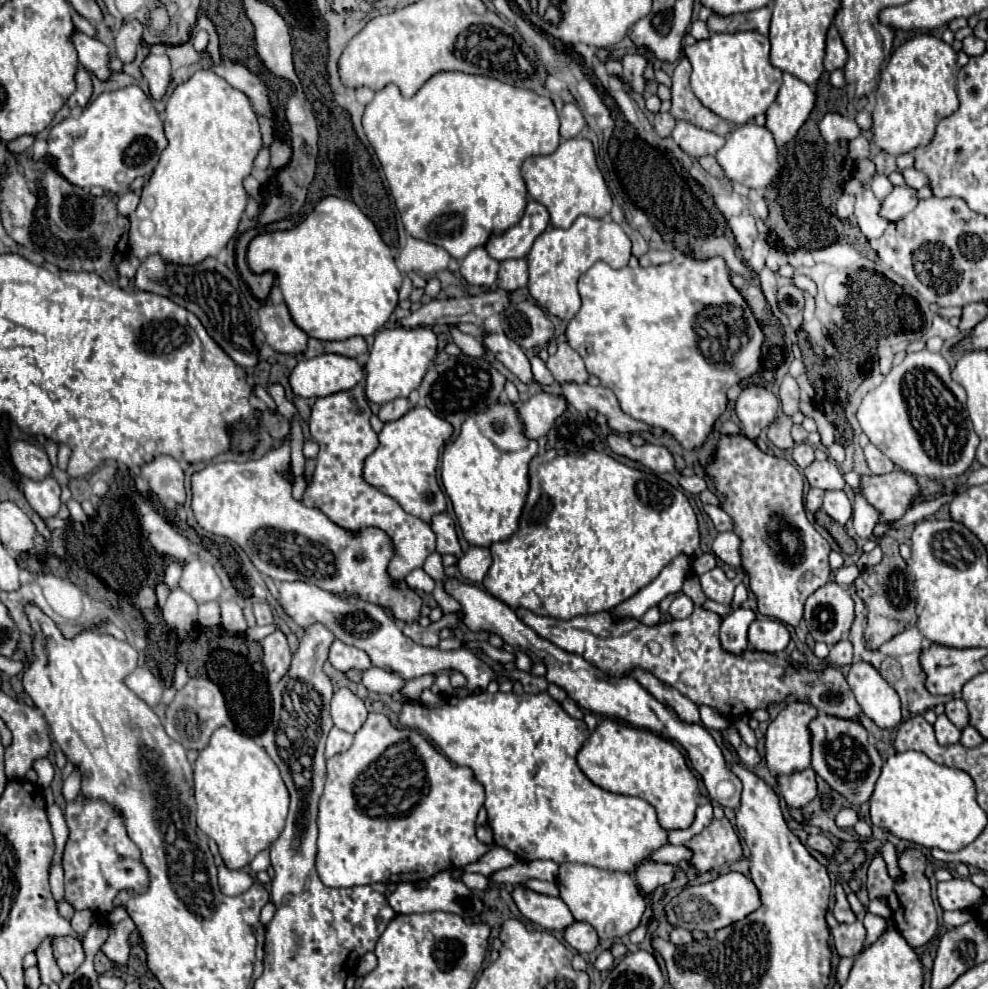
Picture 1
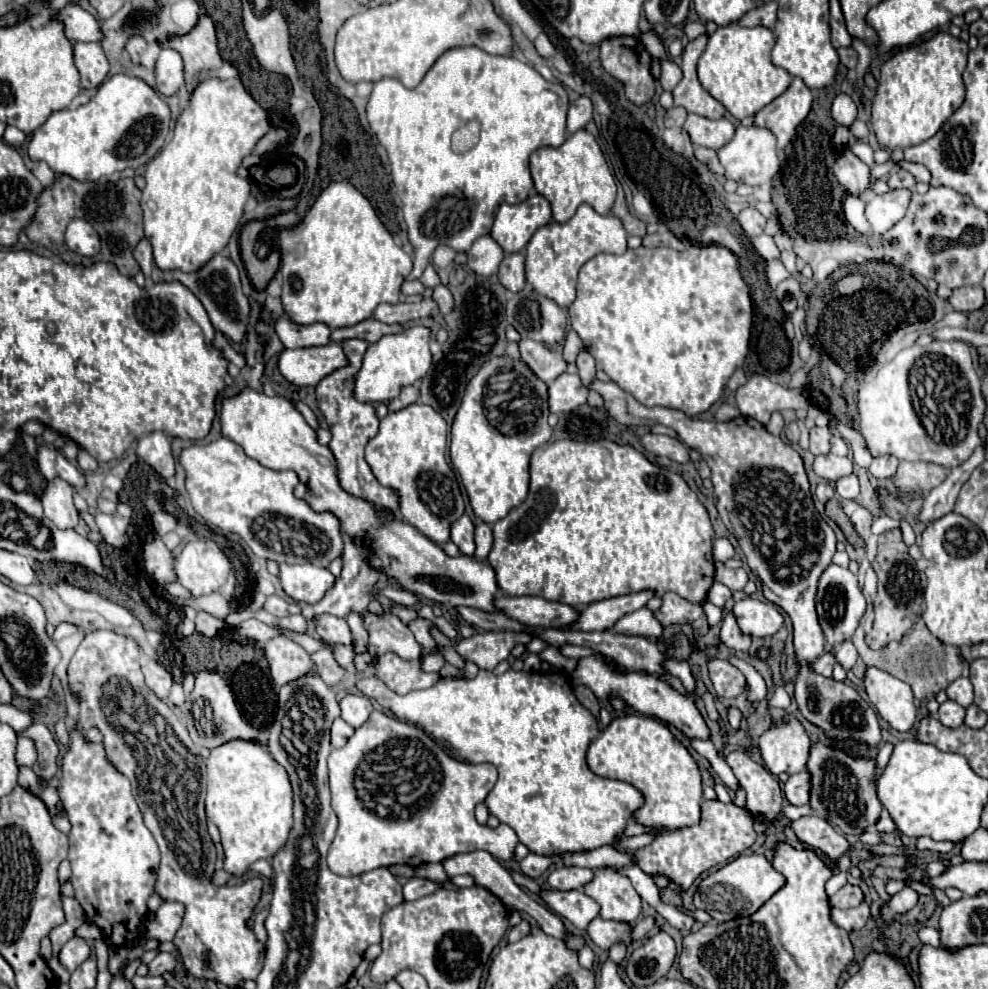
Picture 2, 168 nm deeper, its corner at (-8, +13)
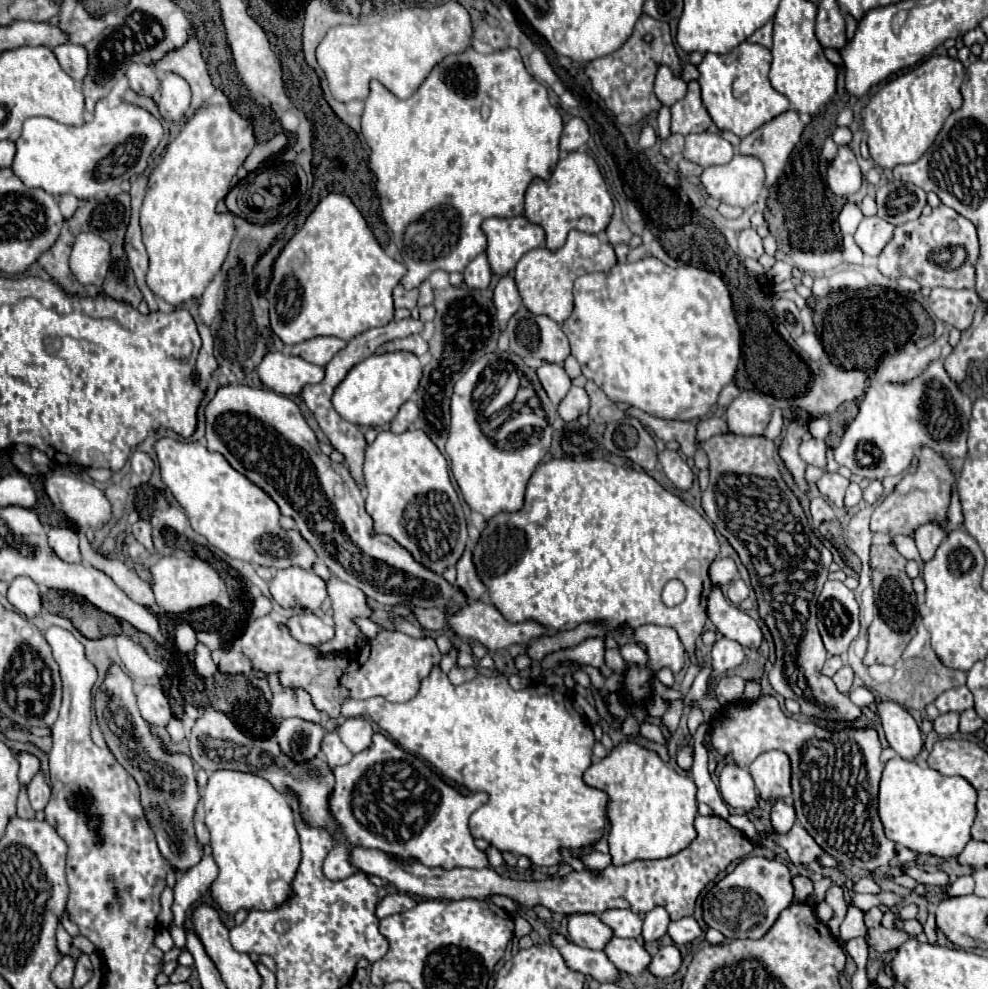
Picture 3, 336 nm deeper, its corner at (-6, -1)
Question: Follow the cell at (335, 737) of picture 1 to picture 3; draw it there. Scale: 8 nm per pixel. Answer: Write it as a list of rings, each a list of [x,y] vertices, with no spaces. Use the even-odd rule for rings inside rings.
[[[333,731],[333,733],[327,733],[325,739],[323,739],[323,747],[321,751],[325,753],[327,757],[327,763],[331,767],[337,767],[337,765],[345,765],[351,761],[351,751],[347,751],[347,747],[343,747],[343,741],[339,739],[339,735]]]

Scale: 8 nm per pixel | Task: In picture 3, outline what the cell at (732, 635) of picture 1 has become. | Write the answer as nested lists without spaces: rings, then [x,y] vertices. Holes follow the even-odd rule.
[[[721,637],[713,645],[711,659],[713,659],[713,673],[719,675],[719,673],[725,673],[725,671],[741,665],[741,661],[745,659],[745,653],[737,641]]]

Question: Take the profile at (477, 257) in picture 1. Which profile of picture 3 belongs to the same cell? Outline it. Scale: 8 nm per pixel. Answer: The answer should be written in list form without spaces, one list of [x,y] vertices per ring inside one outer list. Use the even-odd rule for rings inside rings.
[[[481,253],[477,255],[465,269],[465,283],[471,289],[487,289],[487,285],[491,283],[491,265],[487,261],[487,255]]]

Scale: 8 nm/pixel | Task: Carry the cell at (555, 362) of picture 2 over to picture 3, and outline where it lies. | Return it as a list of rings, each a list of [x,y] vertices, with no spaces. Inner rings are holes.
[[[543,363],[537,369],[537,377],[539,377],[539,381],[553,405],[557,405],[559,399],[563,399],[563,395],[567,395],[567,391],[571,389],[571,379],[561,365]]]

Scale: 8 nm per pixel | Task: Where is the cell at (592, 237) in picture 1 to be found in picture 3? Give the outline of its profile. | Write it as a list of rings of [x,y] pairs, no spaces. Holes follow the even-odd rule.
[[[573,229],[567,237],[567,243],[557,251],[551,251],[547,247],[527,251],[515,267],[515,283],[519,287],[525,307],[533,315],[547,315],[553,321],[563,323],[573,313],[573,281],[593,271],[609,271],[611,267],[615,267],[615,263],[617,255],[611,243],[603,243],[597,235]]]

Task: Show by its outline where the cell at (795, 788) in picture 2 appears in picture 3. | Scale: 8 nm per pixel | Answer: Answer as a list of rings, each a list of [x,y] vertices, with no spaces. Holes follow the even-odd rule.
[[[783,799],[777,801],[771,809],[771,823],[775,827],[777,833],[783,833],[783,831],[789,831],[795,823],[795,809],[793,805],[785,803]]]

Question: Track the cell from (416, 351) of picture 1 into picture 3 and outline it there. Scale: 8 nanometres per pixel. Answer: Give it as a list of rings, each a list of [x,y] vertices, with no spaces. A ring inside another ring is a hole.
[[[395,351],[395,353],[371,355],[365,361],[357,363],[343,379],[343,383],[335,389],[333,407],[343,419],[359,427],[379,427],[383,423],[389,423],[397,415],[399,407],[407,399],[411,399],[411,395],[419,387],[421,377],[423,369],[415,353]]]

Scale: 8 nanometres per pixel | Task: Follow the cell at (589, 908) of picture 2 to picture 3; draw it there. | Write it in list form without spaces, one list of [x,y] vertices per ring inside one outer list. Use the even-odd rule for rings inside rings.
[[[567,915],[567,931],[573,943],[589,949],[603,949],[603,943],[613,937],[613,931],[597,915]]]

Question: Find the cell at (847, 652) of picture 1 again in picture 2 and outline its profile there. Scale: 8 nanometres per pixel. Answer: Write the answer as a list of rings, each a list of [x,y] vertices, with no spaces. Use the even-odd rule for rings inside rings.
[[[845,641],[843,645],[837,647],[837,663],[839,663],[845,671],[853,669],[855,661],[857,661],[857,649],[855,649],[855,645],[853,645],[851,641]]]

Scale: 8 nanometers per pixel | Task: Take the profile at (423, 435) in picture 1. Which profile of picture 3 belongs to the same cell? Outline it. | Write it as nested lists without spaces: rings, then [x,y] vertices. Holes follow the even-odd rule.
[[[407,429],[403,433],[381,431],[377,439],[365,449],[365,501],[367,511],[375,519],[375,531],[391,535],[399,545],[419,559],[419,563],[431,567],[435,573],[443,573],[447,565],[455,565],[467,545],[467,523],[459,503],[459,497],[451,485],[447,459],[437,445],[427,437],[423,429]]]

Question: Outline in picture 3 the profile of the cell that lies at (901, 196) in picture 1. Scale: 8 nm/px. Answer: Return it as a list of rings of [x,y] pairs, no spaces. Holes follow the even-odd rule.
[[[877,215],[865,217],[855,231],[855,241],[863,249],[865,255],[877,257],[883,251],[883,247],[891,241],[893,231],[895,231],[893,223],[881,219]]]

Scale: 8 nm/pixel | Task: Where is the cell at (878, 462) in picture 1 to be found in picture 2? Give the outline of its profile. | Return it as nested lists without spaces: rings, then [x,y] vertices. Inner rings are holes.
[[[887,455],[887,457],[877,457],[873,459],[871,467],[869,467],[869,473],[875,477],[875,479],[887,479],[887,477],[893,477],[895,471],[897,471],[897,459]]]

